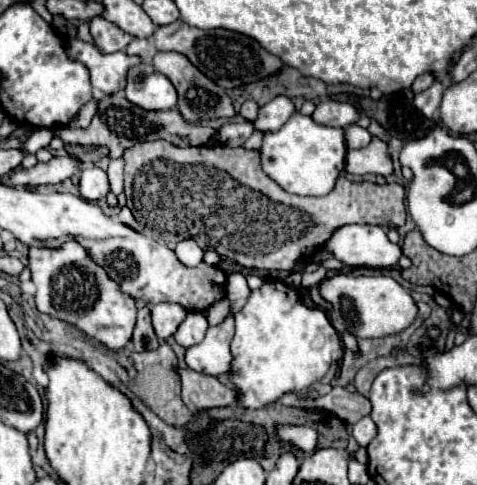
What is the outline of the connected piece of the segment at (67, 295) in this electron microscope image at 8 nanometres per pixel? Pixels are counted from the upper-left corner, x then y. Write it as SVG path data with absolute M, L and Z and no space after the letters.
M69 239L57 251L31 247L29 269L31 279L37 285L35 301L41 313L73 323L109 349L121 349L129 343L137 319L133 297L121 295L121 291L117 291L117 283L113 283L107 273L89 259L89 253L75 239Z

